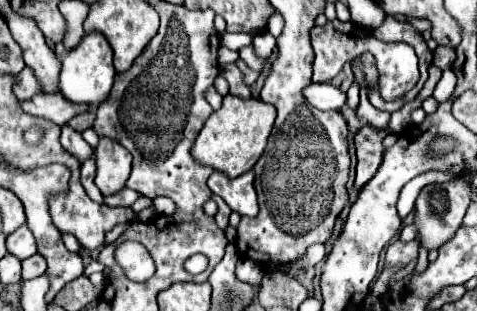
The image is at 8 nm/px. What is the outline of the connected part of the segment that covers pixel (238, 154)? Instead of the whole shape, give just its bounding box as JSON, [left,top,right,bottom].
[191,94,275,178]

